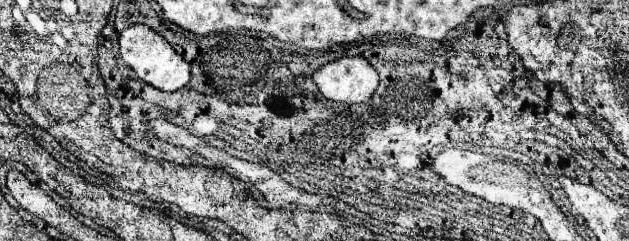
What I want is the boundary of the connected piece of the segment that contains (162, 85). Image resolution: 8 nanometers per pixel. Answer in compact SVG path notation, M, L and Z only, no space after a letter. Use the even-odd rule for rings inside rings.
M134 24L126 30L120 32L118 38L120 44L120 56L122 60L134 70L134 74L144 80L146 84L162 90L162 92L176 92L180 88L184 88L190 80L190 64L174 52L174 48L152 28L144 26L144 24Z

